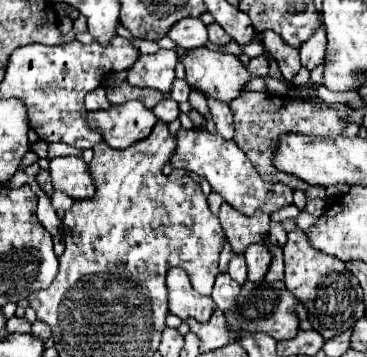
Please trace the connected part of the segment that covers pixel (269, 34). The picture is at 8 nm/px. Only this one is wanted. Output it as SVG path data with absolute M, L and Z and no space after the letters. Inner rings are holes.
M264 31L262 33L262 43L268 49L268 53L276 59L276 63L278 63L278 67L282 71L282 77L292 79L300 69L298 49L290 47L288 43L284 43L282 37L276 35L274 31Z

